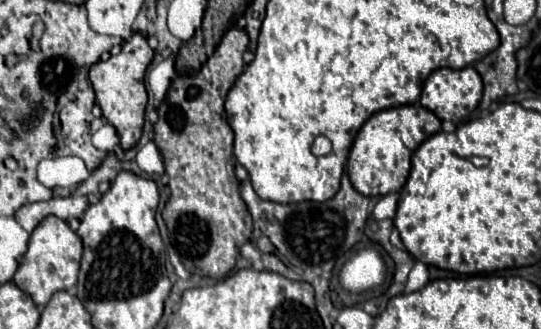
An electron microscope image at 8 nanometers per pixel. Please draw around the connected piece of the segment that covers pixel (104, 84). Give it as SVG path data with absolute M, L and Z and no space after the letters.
M133 34L131 40L123 42L121 52L109 56L109 60L99 60L89 68L89 80L93 84L97 104L103 110L103 118L107 124L115 126L117 134L121 136L121 146L127 150L135 146L141 138L143 130L143 116L147 106L147 90L143 84L145 70L149 62L153 60L153 48L147 44L147 38L143 34Z

